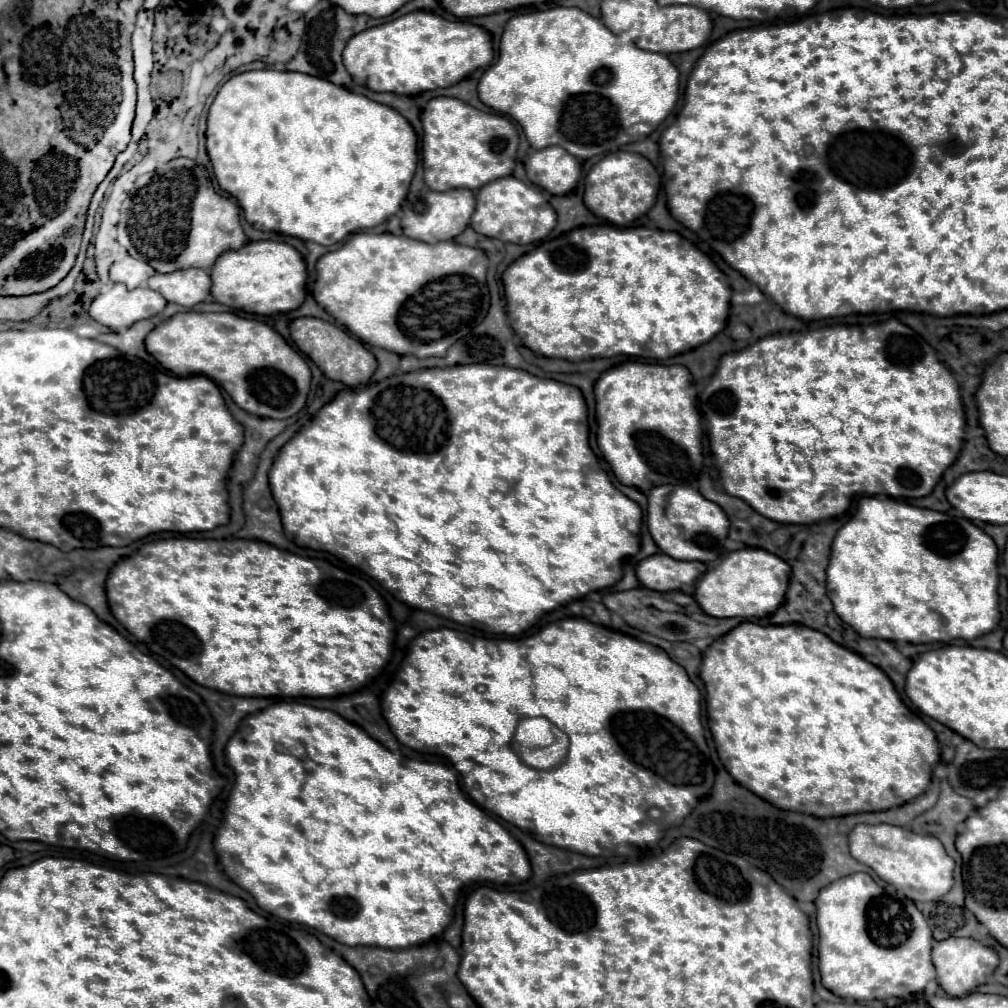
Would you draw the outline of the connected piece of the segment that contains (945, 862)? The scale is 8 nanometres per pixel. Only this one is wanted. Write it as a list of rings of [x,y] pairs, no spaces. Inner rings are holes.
[[[857,824],[849,834],[849,848],[855,860],[869,866],[881,880],[893,884],[913,902],[939,900],[955,884],[955,860],[945,852],[935,836],[915,834],[913,830],[893,824]]]

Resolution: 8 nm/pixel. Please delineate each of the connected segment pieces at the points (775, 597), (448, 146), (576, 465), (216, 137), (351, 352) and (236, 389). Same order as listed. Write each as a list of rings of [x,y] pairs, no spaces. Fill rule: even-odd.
[[[743,548],[729,552],[717,566],[707,570],[695,584],[695,600],[699,606],[717,618],[763,618],[773,614],[785,600],[791,568],[779,556],[761,548]]]
[[[433,98],[421,114],[423,122],[423,168],[425,184],[431,190],[445,192],[453,188],[479,190],[495,178],[505,178],[515,168],[519,146],[517,128],[499,114],[479,112],[457,98]]]
[[[467,364],[415,370],[395,374],[361,390],[341,392],[333,402],[319,410],[307,428],[281,448],[269,472],[269,484],[283,518],[285,536],[291,542],[303,548],[335,554],[367,576],[373,576],[407,606],[435,612],[459,624],[481,624],[498,637],[501,634],[519,636],[535,626],[547,612],[579,600],[589,592],[617,584],[623,578],[623,558],[639,552],[641,508],[611,484],[609,476],[599,466],[597,456],[589,448],[587,406],[581,390],[509,366]]]
[[[251,70],[251,72],[233,76],[217,92],[217,96],[209,108],[209,118],[207,118],[207,154],[211,158],[219,186],[239,202],[239,206],[243,208],[245,220],[253,228],[271,230],[271,232],[295,236],[301,240],[311,240],[321,246],[329,246],[329,244],[345,240],[349,234],[353,234],[357,230],[379,226],[399,212],[401,202],[405,200],[405,196],[409,192],[409,184],[411,184],[411,178],[417,168],[417,134],[415,134],[413,126],[397,110],[383,106],[379,102],[373,102],[361,94],[353,94],[353,92],[345,90],[343,86],[335,86],[327,80],[321,80],[321,78],[315,78],[309,74],[301,74],[301,72]]]
[[[297,318],[291,322],[291,338],[295,340],[297,348],[321,368],[321,372],[327,378],[335,382],[343,382],[349,388],[367,384],[373,372],[377,370],[375,356],[355,336],[349,336],[343,328],[331,322],[325,322],[319,318]]]
[[[185,312],[185,314],[175,314],[163,324],[159,324],[147,338],[145,338],[145,348],[151,356],[157,358],[157,362],[171,370],[173,374],[179,376],[189,376],[189,374],[203,374],[215,380],[217,384],[223,386],[223,390],[235,400],[235,404],[249,414],[261,416],[261,418],[291,418],[295,416],[307,402],[309,390],[311,390],[311,368],[303,360],[299,352],[295,352],[285,338],[275,332],[271,326],[265,322],[253,320],[253,318],[241,318],[231,312],[219,312],[219,314],[195,314],[195,312]]]

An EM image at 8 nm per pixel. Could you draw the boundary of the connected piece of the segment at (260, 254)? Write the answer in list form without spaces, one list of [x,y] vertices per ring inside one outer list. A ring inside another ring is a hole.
[[[275,240],[247,242],[237,252],[225,252],[211,268],[211,296],[229,308],[243,310],[257,316],[273,316],[297,310],[305,300],[307,268],[301,254],[285,244]]]

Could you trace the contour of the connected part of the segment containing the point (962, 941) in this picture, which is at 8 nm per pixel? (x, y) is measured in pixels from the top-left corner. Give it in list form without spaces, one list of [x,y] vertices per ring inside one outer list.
[[[947,938],[933,946],[933,964],[937,968],[937,982],[949,996],[965,996],[973,988],[987,982],[999,966],[999,956],[993,948],[983,946],[973,938]]]

